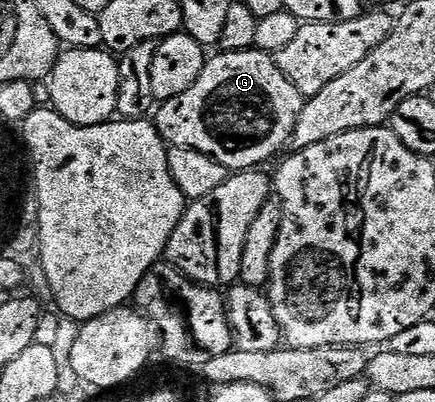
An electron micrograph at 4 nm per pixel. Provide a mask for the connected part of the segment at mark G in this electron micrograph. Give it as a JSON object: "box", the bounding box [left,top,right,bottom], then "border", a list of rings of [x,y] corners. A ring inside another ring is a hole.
{"box":[154,49,306,172],"border":[[[251,49],[242,52],[230,52],[225,50],[217,53],[217,58],[209,57],[202,68],[202,76],[198,76],[198,80],[194,80],[192,87],[186,91],[183,96],[174,96],[170,100],[159,103],[158,109],[154,114],[154,125],[160,137],[164,139],[169,147],[177,146],[178,148],[194,148],[198,152],[202,152],[206,156],[210,156],[214,160],[218,160],[218,164],[222,164],[229,172],[239,172],[241,170],[255,170],[263,167],[263,162],[268,162],[280,149],[291,143],[292,133],[298,124],[298,118],[306,101],[304,95],[298,92],[298,88],[294,88],[294,84],[290,84],[290,80],[286,80],[286,76],[278,68],[275,57],[264,53],[262,50]]]}

